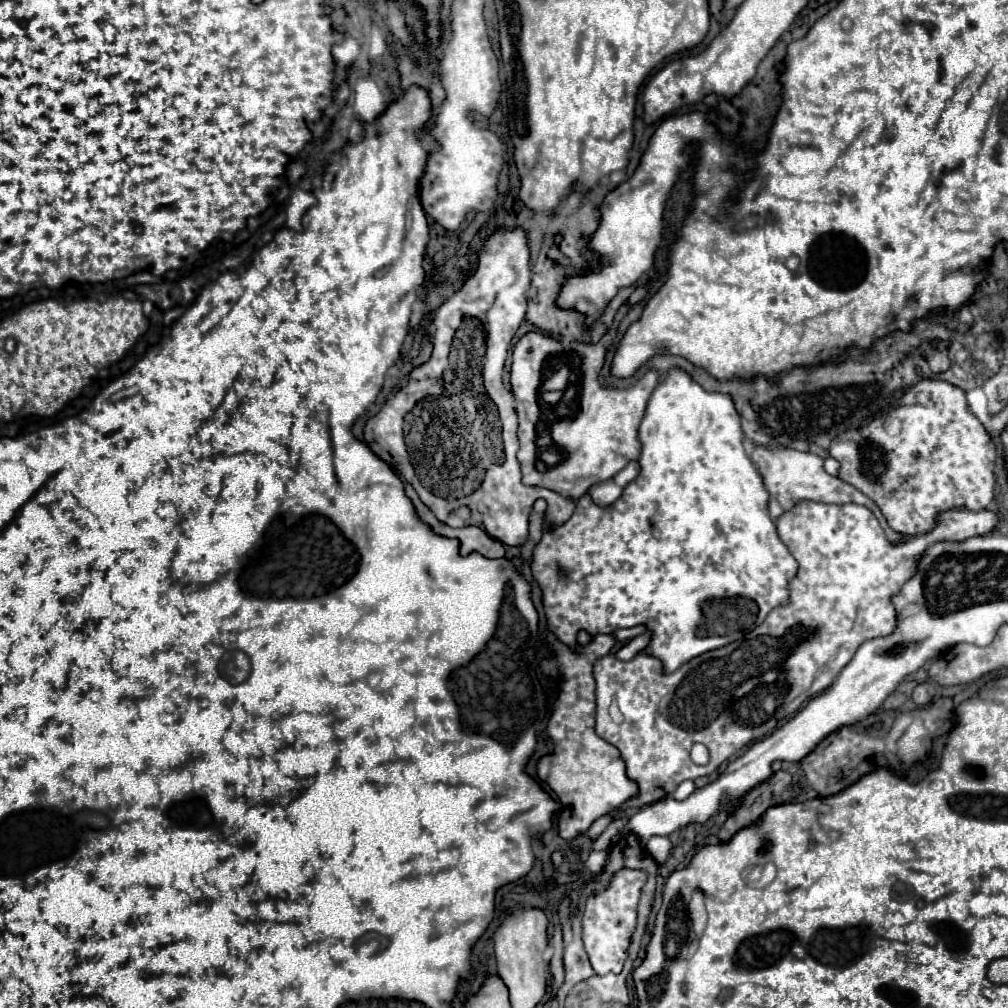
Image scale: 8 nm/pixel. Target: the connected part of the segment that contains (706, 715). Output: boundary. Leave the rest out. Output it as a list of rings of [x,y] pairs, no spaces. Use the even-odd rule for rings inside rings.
[[[804,500],[784,512],[776,520],[778,534],[798,562],[798,574],[790,582],[788,606],[772,610],[764,624],[748,632],[740,642],[732,642],[724,648],[692,658],[672,674],[664,672],[660,658],[644,652],[636,654],[628,662],[618,660],[614,654],[606,654],[596,660],[596,734],[620,750],[628,776],[640,786],[640,796],[630,800],[626,806],[646,806],[668,798],[680,782],[714,774],[716,768],[740,748],[772,734],[782,718],[796,714],[808,698],[824,692],[834,682],[840,668],[854,656],[862,642],[888,636],[896,628],[896,610],[890,598],[898,594],[908,578],[912,578],[916,564],[928,546],[940,540],[966,540],[970,536],[990,534],[996,522],[998,516],[994,512],[970,512],[956,508],[944,512],[932,532],[892,544],[886,540],[878,518],[866,506],[834,506]],[[696,742],[702,742],[710,750],[708,766],[696,766],[690,760],[690,748]]]

